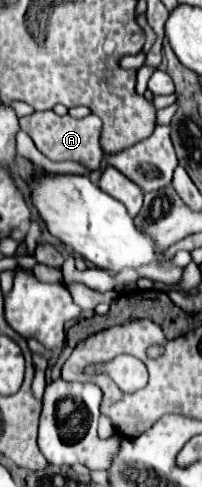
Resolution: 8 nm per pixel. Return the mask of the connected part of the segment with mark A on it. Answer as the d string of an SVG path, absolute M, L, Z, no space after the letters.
M41 111L19 119L19 125L33 139L35 147L51 161L81 161L81 163L101 163L101 119L95 115L87 115L83 119L75 119L71 115L59 117L55 111Z

